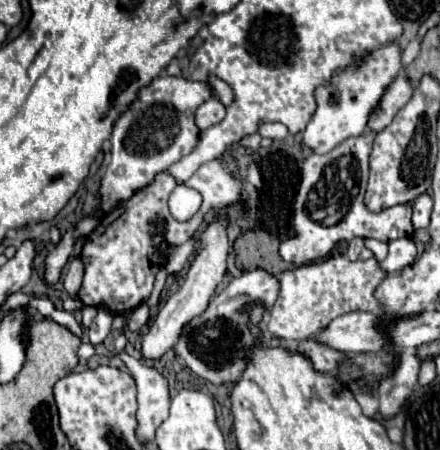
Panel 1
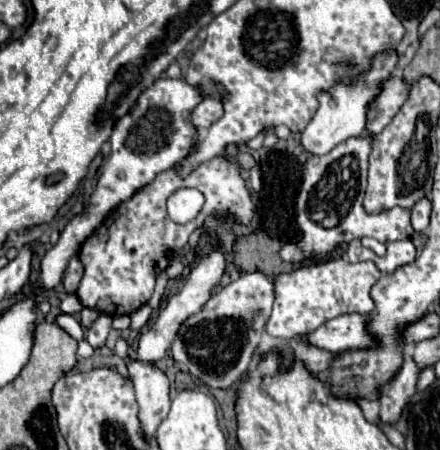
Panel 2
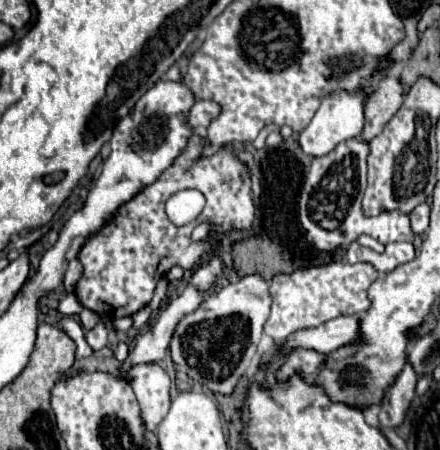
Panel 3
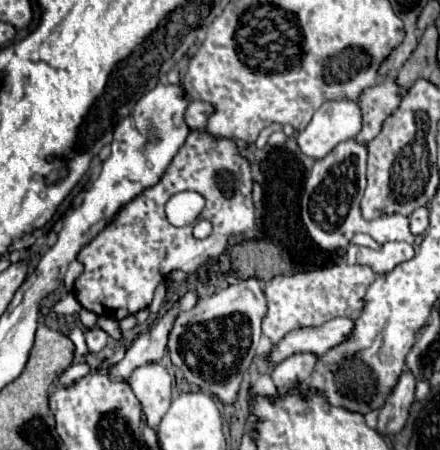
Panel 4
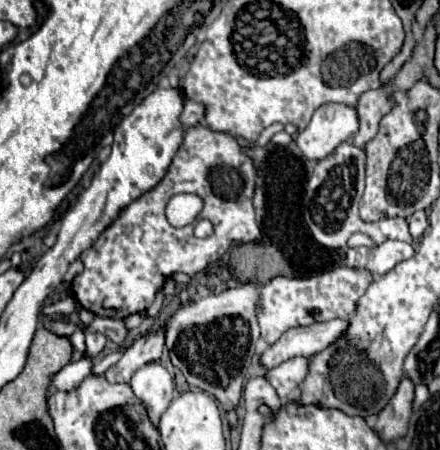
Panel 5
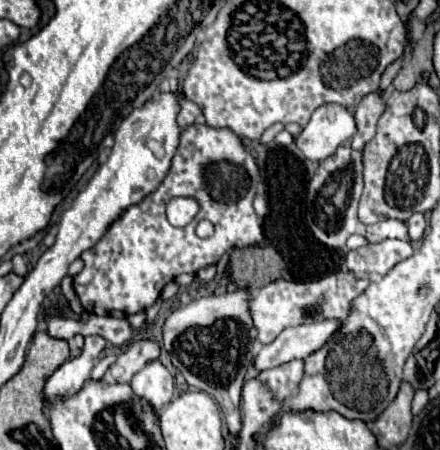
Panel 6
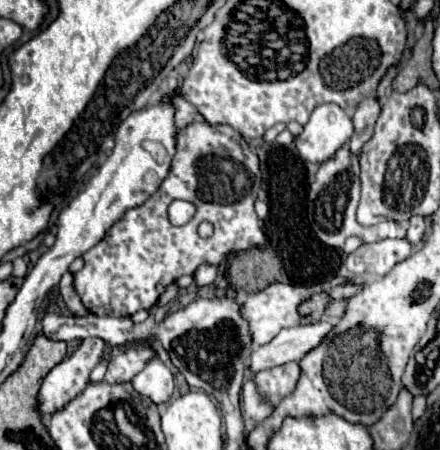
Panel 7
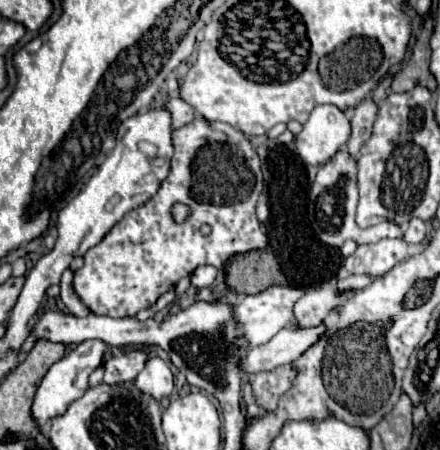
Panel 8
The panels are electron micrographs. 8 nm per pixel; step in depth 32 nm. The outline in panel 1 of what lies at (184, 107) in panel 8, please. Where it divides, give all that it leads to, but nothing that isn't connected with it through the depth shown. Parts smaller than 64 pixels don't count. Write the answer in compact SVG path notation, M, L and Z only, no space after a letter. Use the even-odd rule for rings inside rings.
M212 96L212 98L208 98L204 104L198 106L198 110L196 110L196 114L194 114L196 126L198 126L200 130L208 130L212 124L218 124L218 122L224 118L224 112L226 112L224 104L222 104L216 96Z

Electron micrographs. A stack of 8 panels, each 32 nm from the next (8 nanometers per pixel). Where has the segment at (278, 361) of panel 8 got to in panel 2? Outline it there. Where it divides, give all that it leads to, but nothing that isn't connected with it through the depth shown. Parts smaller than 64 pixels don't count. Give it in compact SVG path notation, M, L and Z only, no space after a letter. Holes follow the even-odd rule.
M362 314L338 316L336 320L322 324L314 332L304 334L300 338L300 342L316 346L320 350L328 350L328 352L370 348L374 344L374 340L368 336L364 324L366 324L366 316L362 316Z

